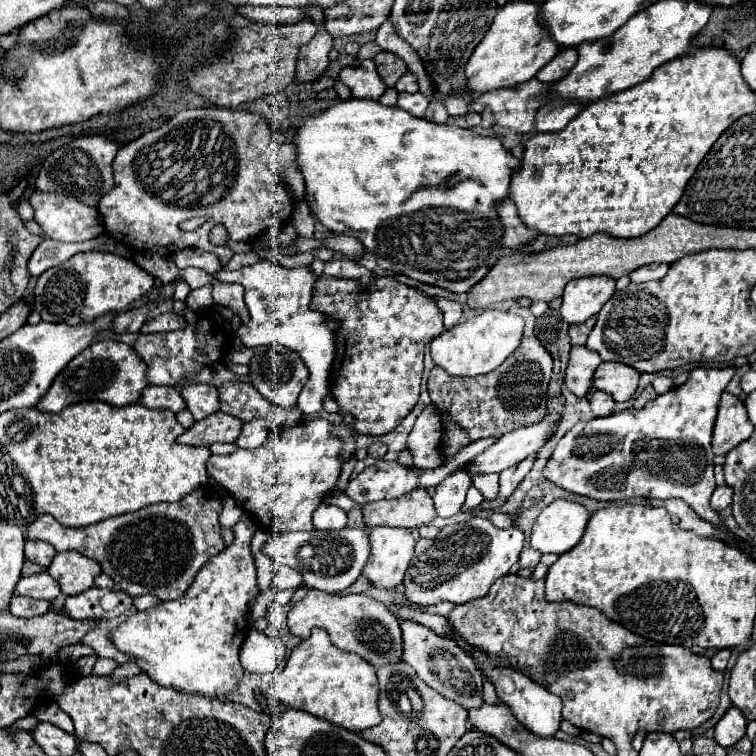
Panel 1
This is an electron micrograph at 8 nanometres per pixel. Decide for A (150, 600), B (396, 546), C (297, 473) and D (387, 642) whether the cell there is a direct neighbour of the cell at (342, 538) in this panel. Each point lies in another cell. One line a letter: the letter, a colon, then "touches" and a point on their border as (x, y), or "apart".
A: apart
B: touches (369, 551)
C: touches (294, 531)
D: touches (322, 591)

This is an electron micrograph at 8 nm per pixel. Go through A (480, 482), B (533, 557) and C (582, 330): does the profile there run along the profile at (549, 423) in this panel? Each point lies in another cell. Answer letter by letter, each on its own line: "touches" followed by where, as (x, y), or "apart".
A: touches (484, 473)
B: apart
C: apart

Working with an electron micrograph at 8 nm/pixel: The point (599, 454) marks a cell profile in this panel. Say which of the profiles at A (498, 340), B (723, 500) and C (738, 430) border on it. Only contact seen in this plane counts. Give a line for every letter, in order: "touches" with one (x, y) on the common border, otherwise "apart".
A: apart
B: touches (711, 504)
C: touches (714, 423)

